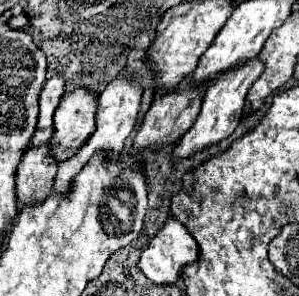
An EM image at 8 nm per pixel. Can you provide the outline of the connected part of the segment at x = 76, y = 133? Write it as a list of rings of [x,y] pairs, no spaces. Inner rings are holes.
[[[73,91],[65,95],[53,115],[53,137],[49,151],[57,161],[77,153],[93,133],[97,99],[89,91]]]

